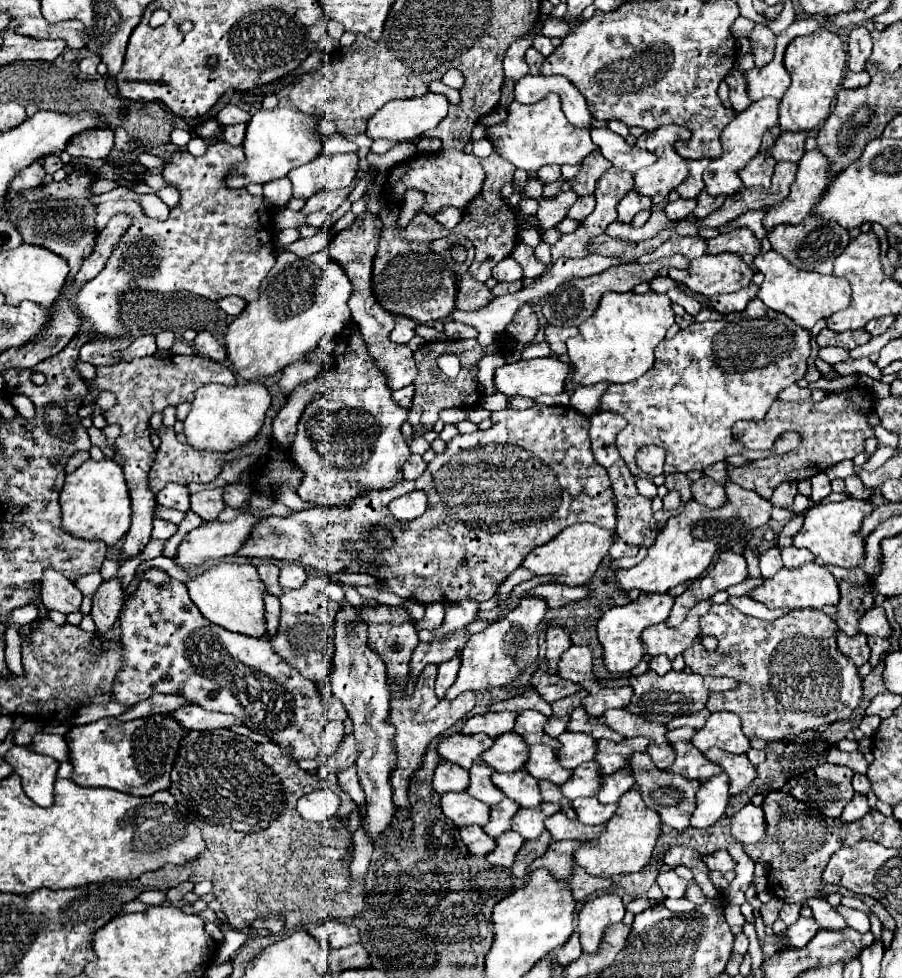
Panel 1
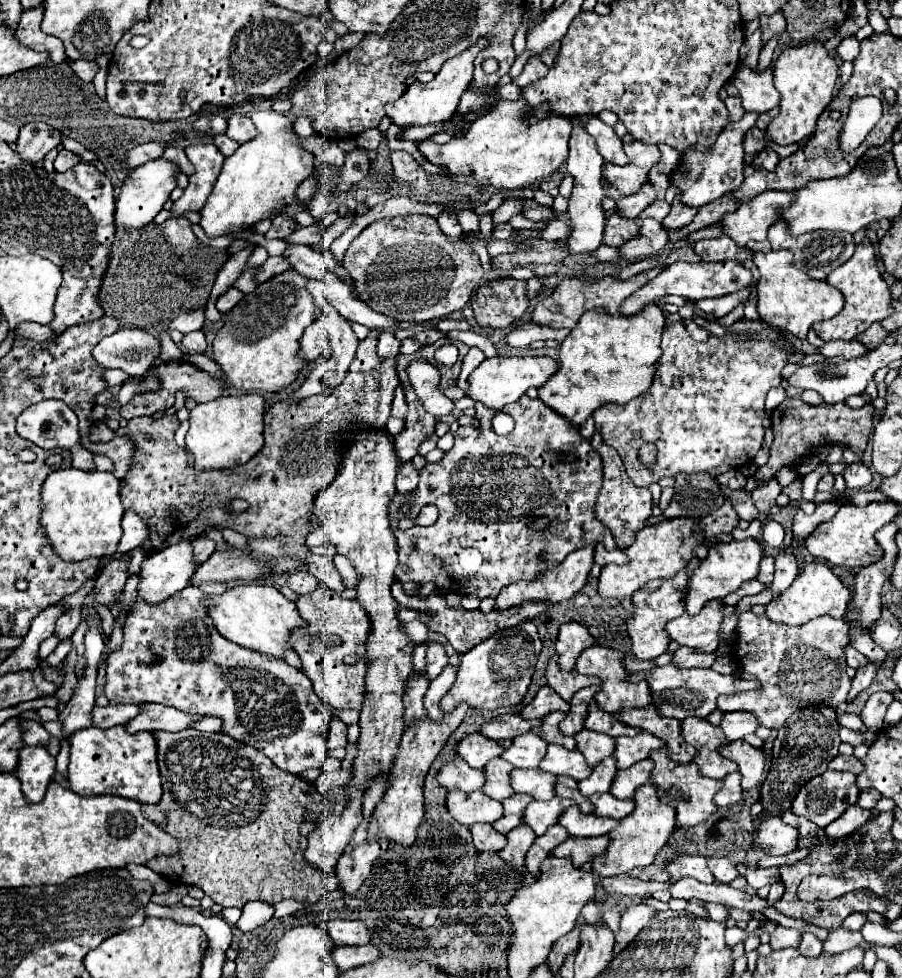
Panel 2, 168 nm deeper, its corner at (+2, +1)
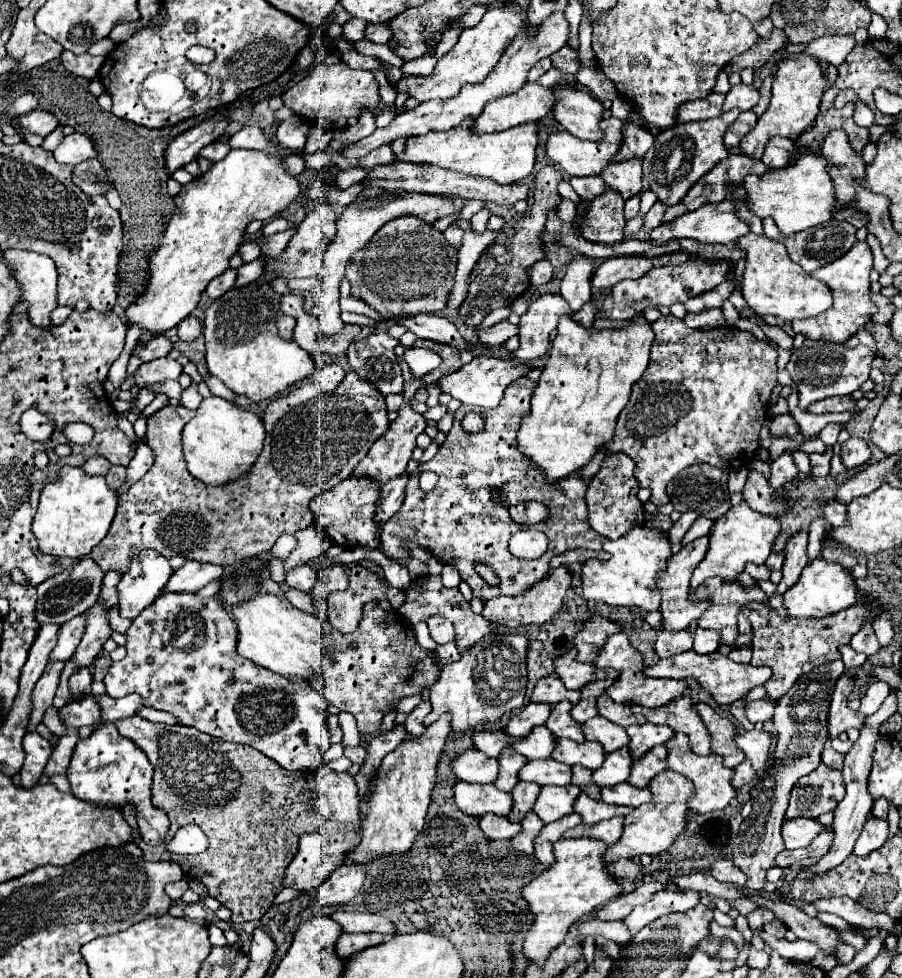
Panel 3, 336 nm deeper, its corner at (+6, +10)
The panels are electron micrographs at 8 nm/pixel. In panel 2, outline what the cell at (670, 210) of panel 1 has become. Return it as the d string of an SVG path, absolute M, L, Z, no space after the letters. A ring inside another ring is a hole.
M655 201L655 203L651 203L651 205L639 215L639 219L653 217L653 219L657 219L657 221L663 221L663 219L669 215L669 211L671 211L671 205L669 205L667 201Z

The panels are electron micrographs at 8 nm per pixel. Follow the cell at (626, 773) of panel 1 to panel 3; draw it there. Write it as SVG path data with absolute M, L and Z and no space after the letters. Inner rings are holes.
M655 746L641 760L635 760L633 772L629 776L629 784L637 788L647 788L649 782L667 768L667 746Z

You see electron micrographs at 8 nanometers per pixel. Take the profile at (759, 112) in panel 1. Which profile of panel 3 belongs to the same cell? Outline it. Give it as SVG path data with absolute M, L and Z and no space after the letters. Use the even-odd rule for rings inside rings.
M729 110L717 118L677 124L673 130L663 130L655 136L655 144L643 158L643 180L665 206L677 204L703 174L707 174L719 160L727 156L723 134L737 116L739 110Z

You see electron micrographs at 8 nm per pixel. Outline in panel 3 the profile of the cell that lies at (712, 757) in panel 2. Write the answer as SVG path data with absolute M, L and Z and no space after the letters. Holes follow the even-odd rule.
M695 704L695 710L701 714L707 730L711 732L711 748L715 754L723 756L723 764L729 768L741 764L745 760L745 754L741 754L741 750L737 750L733 742L733 734L737 734L737 726L729 718L717 714L709 704Z

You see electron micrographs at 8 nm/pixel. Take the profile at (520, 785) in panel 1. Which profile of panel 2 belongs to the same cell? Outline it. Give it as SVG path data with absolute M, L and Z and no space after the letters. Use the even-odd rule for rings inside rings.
M513 769L511 787L515 793L525 793L533 799L555 797L555 777L541 769Z

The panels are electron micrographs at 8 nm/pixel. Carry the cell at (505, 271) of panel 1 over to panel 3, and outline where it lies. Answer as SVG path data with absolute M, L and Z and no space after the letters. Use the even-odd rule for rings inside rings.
M541 260L541 262L533 264L533 268L529 270L529 276L531 276L531 284L533 286L547 284L553 278L553 266L551 266L551 262L549 260Z

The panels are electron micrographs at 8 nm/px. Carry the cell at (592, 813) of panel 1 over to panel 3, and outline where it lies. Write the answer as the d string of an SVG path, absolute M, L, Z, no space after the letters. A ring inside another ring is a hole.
M627 782L603 788L603 800L609 804L625 804L625 806L637 808L649 802L649 798L651 798L649 788L635 788L635 786L629 786Z

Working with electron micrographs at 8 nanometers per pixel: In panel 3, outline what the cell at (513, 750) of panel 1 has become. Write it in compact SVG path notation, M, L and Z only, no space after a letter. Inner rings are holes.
M537 726L529 736L515 742L511 748L523 754L527 760L537 760L537 758L549 758L551 752L555 750L555 744L557 736L551 734L547 726Z

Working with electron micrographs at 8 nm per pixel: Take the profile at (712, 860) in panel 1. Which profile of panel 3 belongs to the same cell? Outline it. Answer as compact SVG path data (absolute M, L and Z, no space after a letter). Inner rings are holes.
M727 858L713 862L713 866L711 866L711 876L713 876L715 880L719 880L719 882L733 882L733 884L737 884L737 886L745 886L745 882L747 882L745 872L739 870L737 866L733 866L733 862L727 860Z

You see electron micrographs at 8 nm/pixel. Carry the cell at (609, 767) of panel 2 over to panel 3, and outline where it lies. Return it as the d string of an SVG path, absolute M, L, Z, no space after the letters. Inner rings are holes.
M629 748L615 750L615 752L607 754L603 766L593 772L593 780L597 786L623 784L623 782L627 782L629 774L631 774L631 766L633 766L633 758L629 754Z

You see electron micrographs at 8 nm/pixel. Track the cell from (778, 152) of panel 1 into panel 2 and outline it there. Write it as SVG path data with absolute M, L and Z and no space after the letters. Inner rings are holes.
M754 126L747 135L745 135L745 145L743 145L743 149L745 149L745 153L749 153L749 155L755 155L755 153L759 153L759 151L763 151L765 147L769 147L771 143L769 143L769 137L765 135L765 131L759 131L757 126Z

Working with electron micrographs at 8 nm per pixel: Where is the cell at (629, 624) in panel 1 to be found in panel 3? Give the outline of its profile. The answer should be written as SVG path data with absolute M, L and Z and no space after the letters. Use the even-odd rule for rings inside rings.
M703 536L703 538L693 540L691 544L687 544L685 548L681 548L677 554L673 554L669 558L669 562L667 562L669 566L667 566L665 574L663 574L663 578L657 582L657 586L659 586L661 594L663 594L663 602L661 602L663 630L667 630L667 632L679 632L679 630L687 628L693 620L697 620L709 608L709 598L695 600L695 602L689 600L689 580L691 580L691 574L699 566L699 562L705 556L707 548L709 548L709 538Z

